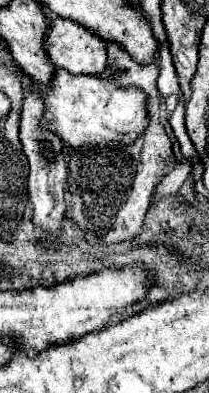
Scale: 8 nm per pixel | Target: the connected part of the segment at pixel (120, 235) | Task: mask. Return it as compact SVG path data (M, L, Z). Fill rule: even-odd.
M108 41L106 51L112 81L120 87L136 87L148 95L146 109L150 123L144 133L140 133L140 137L128 145L86 145L74 149L68 159L68 189L72 195L70 219L76 227L80 227L84 239L92 245L114 245L136 239L142 231L144 215L150 207L156 185L176 165L172 141L160 123L160 97L156 87L156 79L160 75L160 57L140 65L132 61L132 57L128 57L128 53L124 53L116 41Z

